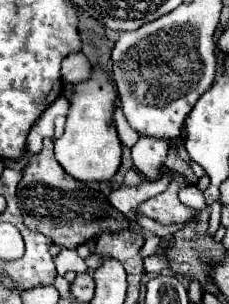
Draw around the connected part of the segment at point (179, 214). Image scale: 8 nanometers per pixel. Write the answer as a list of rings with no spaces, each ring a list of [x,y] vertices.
[[[179,173],[177,179],[173,179],[163,193],[159,193],[157,197],[151,197],[143,205],[139,205],[137,213],[155,219],[161,225],[191,221],[197,211],[191,209],[191,207],[187,207],[187,205],[183,205],[179,201],[179,197],[177,197],[179,189],[185,187],[185,185],[187,185],[187,177]]]

